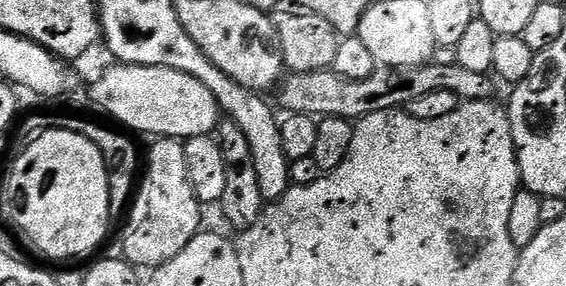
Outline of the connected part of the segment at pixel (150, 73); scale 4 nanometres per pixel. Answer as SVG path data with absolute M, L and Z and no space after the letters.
M119 62L111 66L109 72L93 82L92 100L102 111L109 112L117 125L125 124L120 126L133 128L128 129L133 133L149 132L152 138L175 138L181 142L192 136L212 136L217 131L222 119L220 104L198 78L158 66Z

